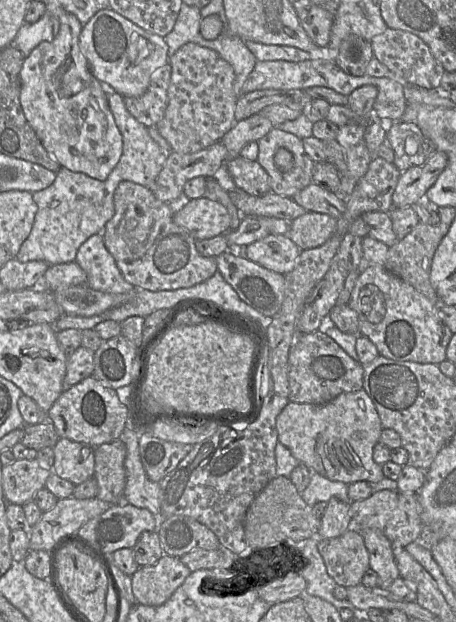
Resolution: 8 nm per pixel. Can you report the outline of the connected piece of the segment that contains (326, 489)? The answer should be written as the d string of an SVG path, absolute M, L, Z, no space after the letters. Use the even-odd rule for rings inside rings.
M310 470L310 483L300 493L302 499L309 506L318 502L328 502L332 497L338 498L345 503L351 503L348 496L348 484L338 481L331 481L315 470Z

